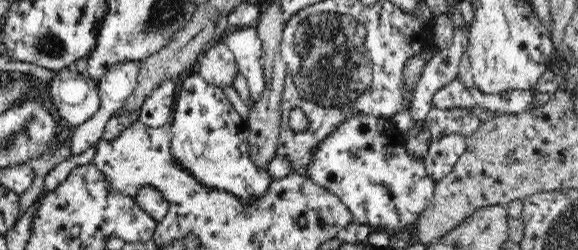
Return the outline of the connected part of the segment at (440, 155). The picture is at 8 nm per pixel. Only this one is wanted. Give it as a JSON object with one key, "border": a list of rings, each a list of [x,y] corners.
{"border":[[[460,134],[447,135],[441,140],[433,138],[429,152],[423,160],[427,176],[434,182],[443,180],[453,171],[454,164],[465,149],[465,136]]]}

